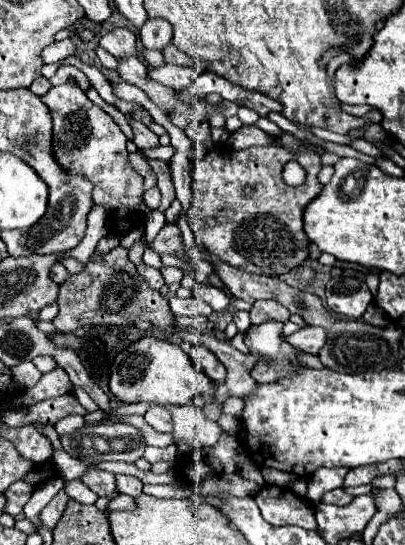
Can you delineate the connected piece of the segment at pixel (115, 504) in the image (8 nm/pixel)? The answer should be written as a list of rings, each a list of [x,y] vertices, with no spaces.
[[[119,494],[108,503],[108,510],[110,511],[133,509],[135,509],[135,500],[126,494]]]

